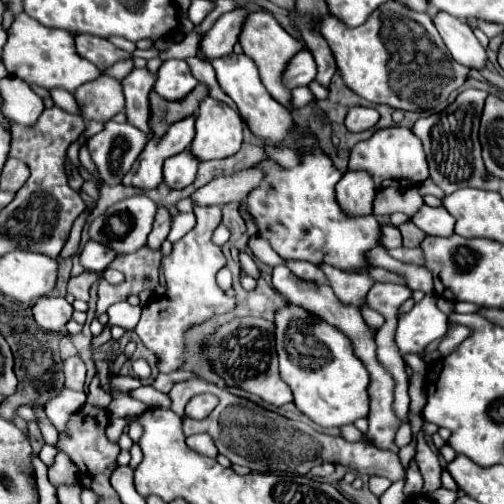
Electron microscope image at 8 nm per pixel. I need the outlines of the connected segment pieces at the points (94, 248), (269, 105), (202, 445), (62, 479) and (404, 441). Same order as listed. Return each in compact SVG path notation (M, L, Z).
M87 241L79 255L83 269L97 271L97 273L105 271L113 259L115 259L115 253L111 249L105 249L105 245L95 245L95 241Z
M231 53L231 55L227 55L225 59L221 57L221 59L217 59L217 61L211 61L211 65L213 65L215 71L217 71L217 81L219 81L219 85L221 85L223 91L237 103L237 107L239 107L239 111L241 111L245 123L249 125L249 129L251 129L257 137L261 137L261 139L265 139L265 141L273 141L273 145L277 145L279 141L283 141L283 139L289 135L289 129L291 129L291 123L293 123L289 111L287 111L281 103L277 103L277 101L267 93L267 89L263 87L261 79L259 79L257 67L253 65L253 61L251 61L245 53L241 53L241 55Z
M199 433L199 435L191 435L191 437L187 437L187 445L193 449L193 451L197 451L199 455L205 455L205 457L217 457L217 447L215 447L215 443L211 441L211 437L207 435L207 433Z
M57 453L53 465L49 465L47 475L49 475L49 481L51 481L53 487L77 485L77 483L79 483L79 479L77 479L79 469L77 469L77 465L69 459L69 455L65 455L65 453Z
M401 423L397 433L395 433L395 445L397 447L405 447L411 443L411 427L407 423Z

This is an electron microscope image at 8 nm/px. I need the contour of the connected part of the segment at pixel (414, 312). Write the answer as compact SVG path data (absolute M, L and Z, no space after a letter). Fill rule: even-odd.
M427 293L413 309L399 317L395 343L401 355L421 353L431 341L437 341L447 331L447 315L435 305L437 295Z

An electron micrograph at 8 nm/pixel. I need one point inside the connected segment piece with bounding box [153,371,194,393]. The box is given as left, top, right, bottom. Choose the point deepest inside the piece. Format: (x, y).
(164, 382)

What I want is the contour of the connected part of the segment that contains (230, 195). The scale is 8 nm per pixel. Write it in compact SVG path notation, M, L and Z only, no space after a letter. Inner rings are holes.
M245 169L231 177L219 177L209 181L207 185L193 191L189 197L197 207L209 205L225 205L225 203L239 203L253 185L259 185L261 173L257 169Z

